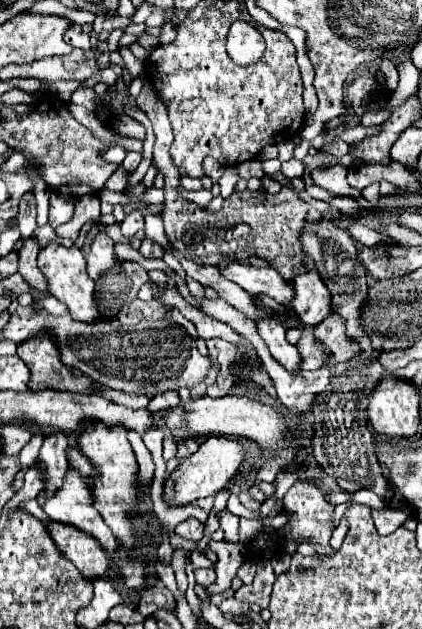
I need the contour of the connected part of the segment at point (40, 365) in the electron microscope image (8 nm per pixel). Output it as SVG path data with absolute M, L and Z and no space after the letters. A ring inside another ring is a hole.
M36 336L28 344L20 344L18 356L30 370L28 388L32 392L38 390L66 390L80 394L94 394L92 380L76 378L64 364L60 364L56 356L56 344L48 340L48 336Z

